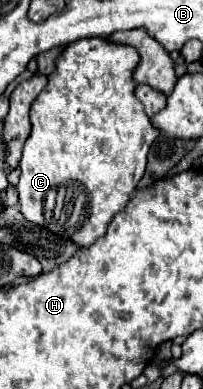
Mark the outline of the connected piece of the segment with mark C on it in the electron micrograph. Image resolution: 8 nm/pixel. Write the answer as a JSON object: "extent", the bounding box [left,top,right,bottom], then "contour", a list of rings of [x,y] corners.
{"extent":[18,38,160,248],"contour":[[[82,38],[74,44],[68,44],[60,56],[56,58],[56,70],[52,74],[48,74],[48,84],[46,88],[40,92],[40,96],[36,98],[36,102],[32,104],[30,108],[30,122],[32,122],[32,132],[28,136],[28,140],[24,142],[24,148],[22,148],[22,158],[20,158],[20,182],[18,182],[18,196],[20,196],[20,206],[22,206],[22,214],[26,216],[26,220],[30,222],[36,222],[44,228],[50,228],[52,232],[58,232],[60,236],[70,236],[70,240],[74,240],[78,246],[86,248],[90,246],[94,240],[98,240],[100,236],[106,234],[106,228],[112,220],[112,216],[116,212],[120,212],[126,202],[130,200],[132,192],[136,190],[136,184],[140,182],[142,174],[144,174],[144,168],[146,168],[146,156],[148,156],[148,150],[152,146],[152,142],[156,140],[156,136],[160,134],[150,118],[146,116],[142,104],[136,100],[134,96],[134,88],[136,88],[136,82],[134,82],[134,70],[138,66],[138,52],[128,46],[128,44],[114,44],[106,38]]]}

